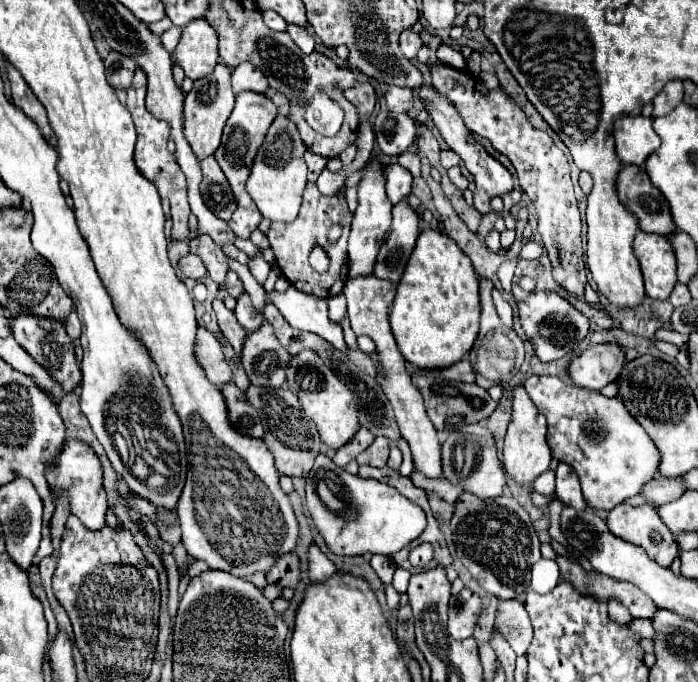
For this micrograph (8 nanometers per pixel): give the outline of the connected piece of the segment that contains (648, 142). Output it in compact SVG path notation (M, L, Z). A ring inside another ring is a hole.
M625 116L615 122L615 146L623 164L641 166L647 156L661 146L659 136L651 126L651 118Z

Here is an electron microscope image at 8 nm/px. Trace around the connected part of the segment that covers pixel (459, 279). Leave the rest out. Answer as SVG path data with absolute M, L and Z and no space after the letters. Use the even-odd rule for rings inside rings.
M435 230L423 232L397 286L389 314L403 358L423 370L441 370L457 364L475 344L479 316L479 280L471 260L447 234Z

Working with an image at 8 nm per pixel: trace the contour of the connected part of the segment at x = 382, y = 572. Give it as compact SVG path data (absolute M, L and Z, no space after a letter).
M373 556L369 564L371 564L371 568L375 570L375 574L379 576L379 580L383 584L391 584L393 572L395 572L395 564L393 564L391 558L387 558L387 556Z

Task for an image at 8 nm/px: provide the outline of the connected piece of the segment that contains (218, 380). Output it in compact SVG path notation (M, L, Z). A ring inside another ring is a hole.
M199 328L197 350L199 350L199 362L203 362L205 372L207 372L207 378L209 378L213 384L223 386L223 384L231 382L233 372L231 372L231 366L225 362L221 344L219 344L217 338L215 338L209 330L205 330L205 328Z

